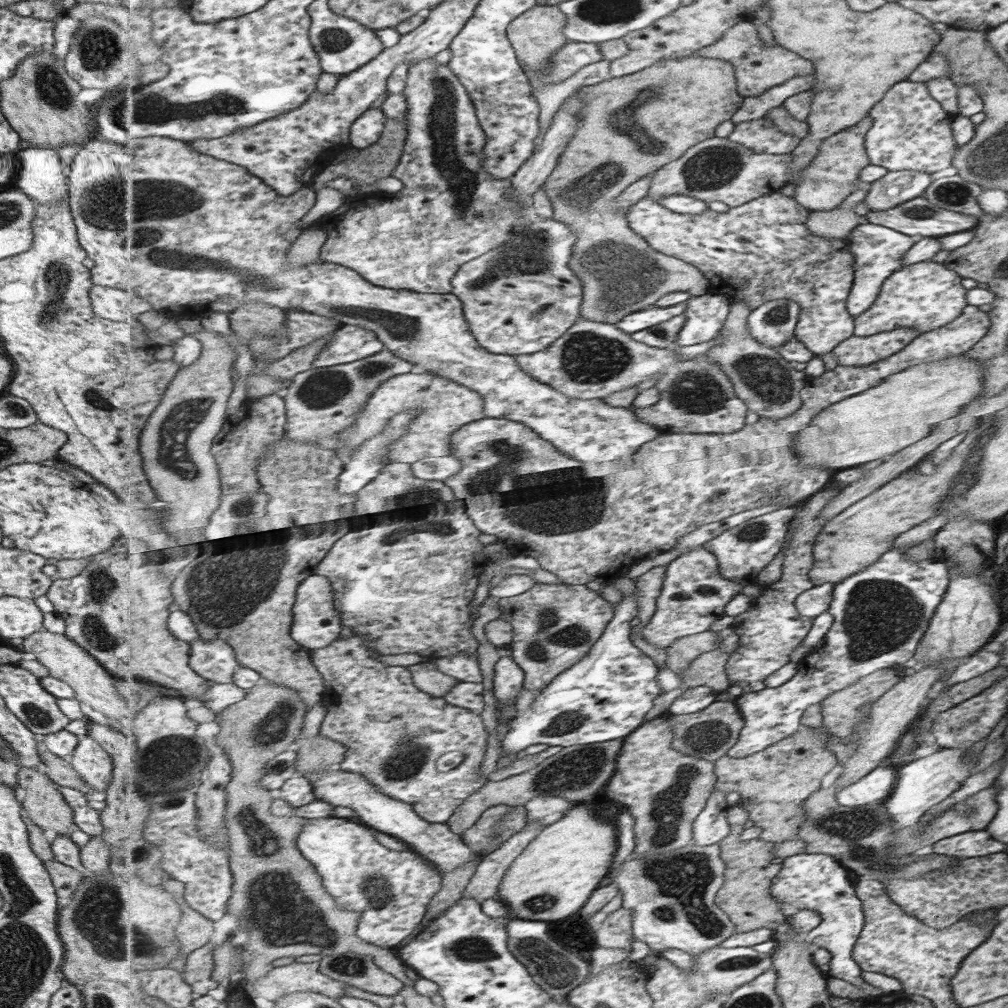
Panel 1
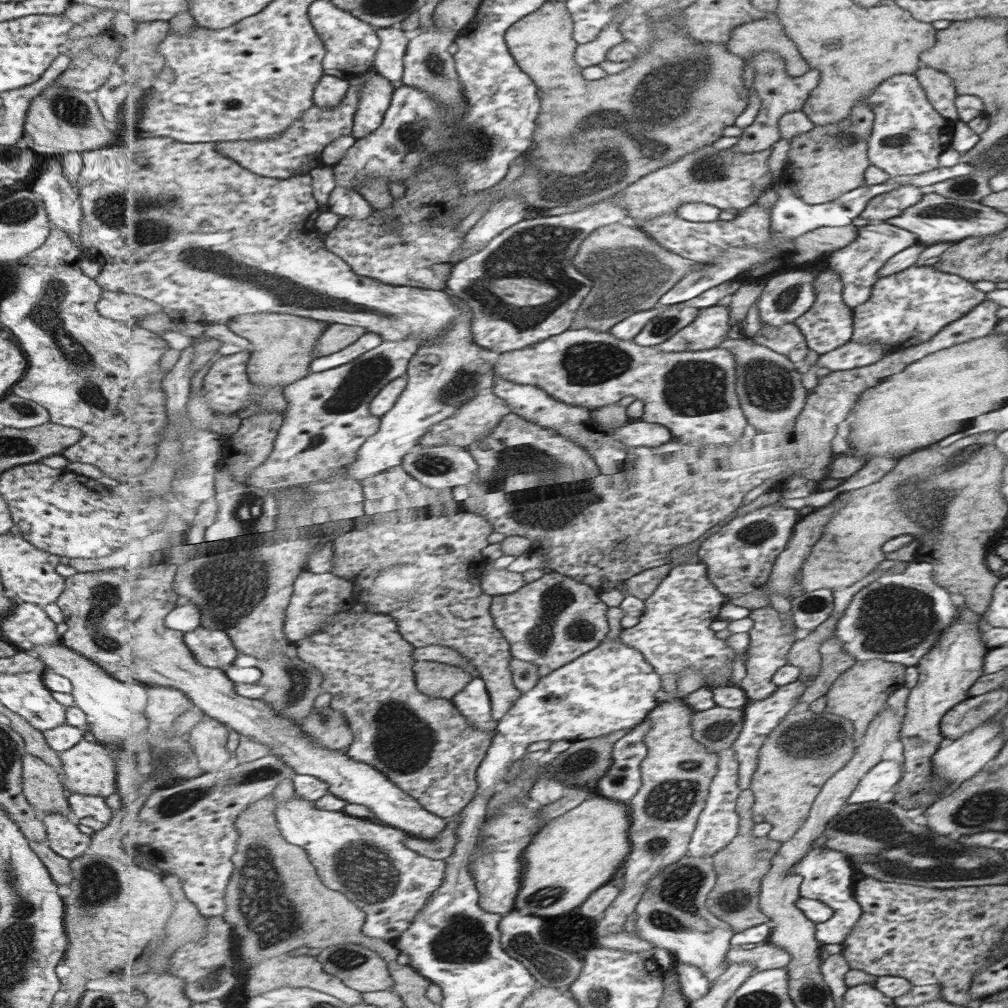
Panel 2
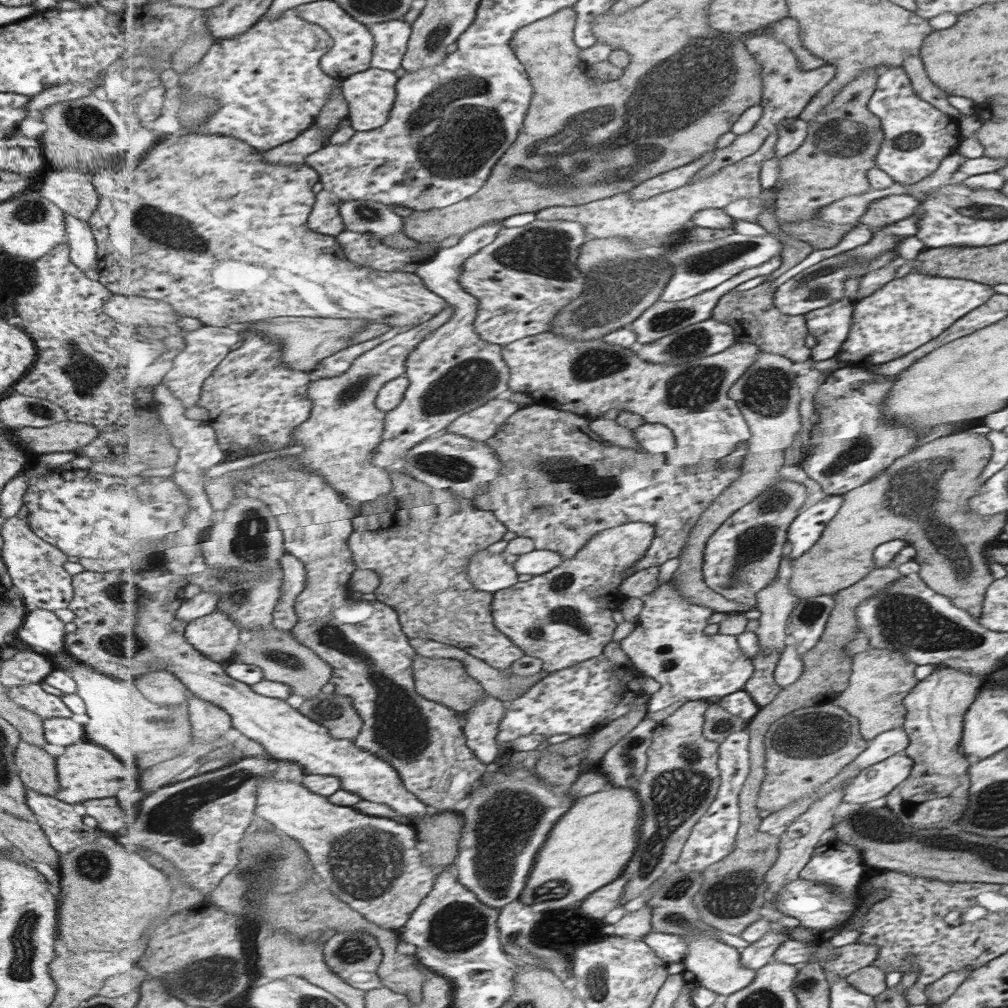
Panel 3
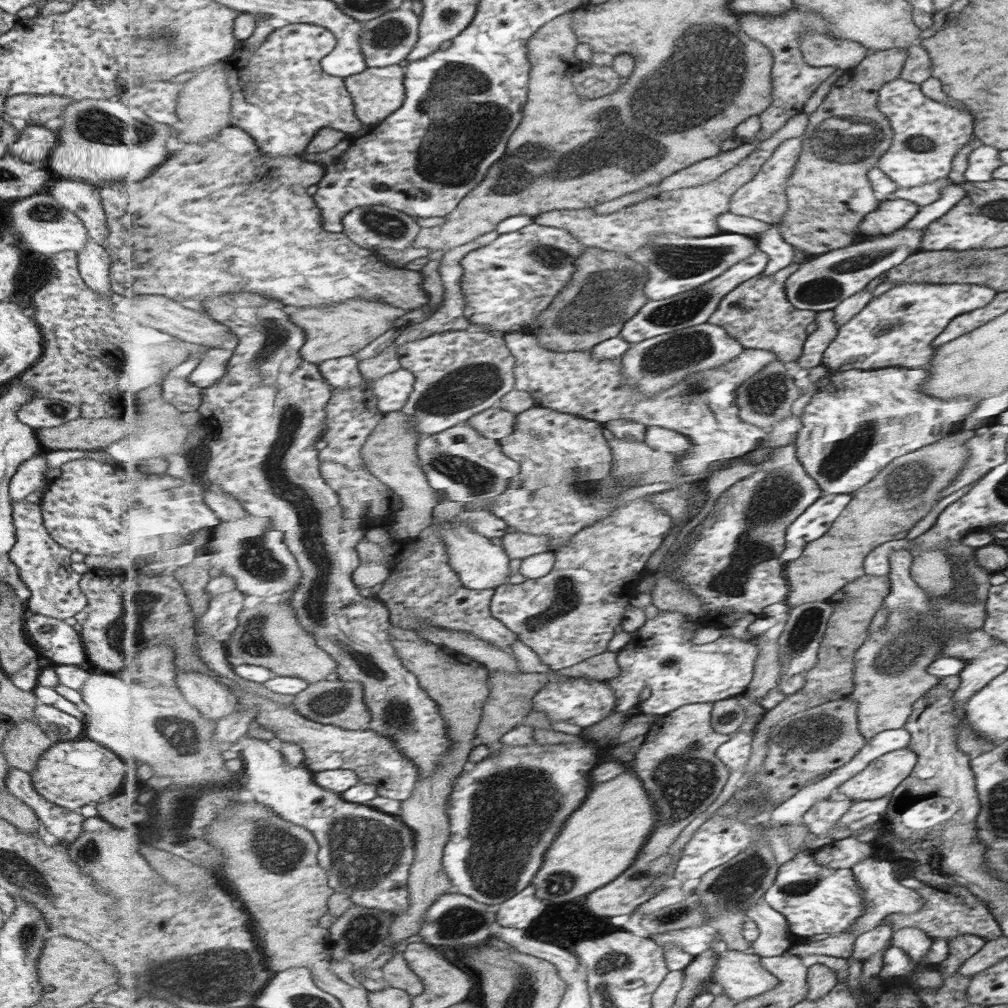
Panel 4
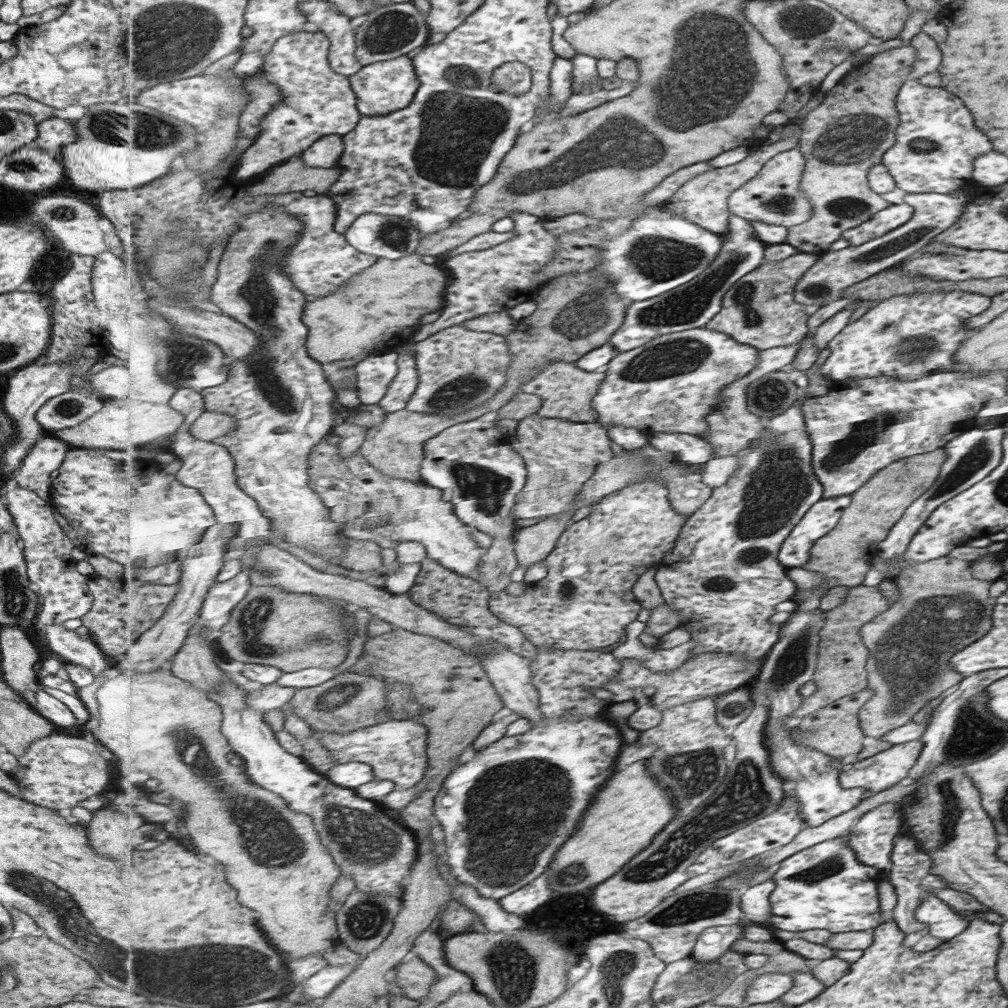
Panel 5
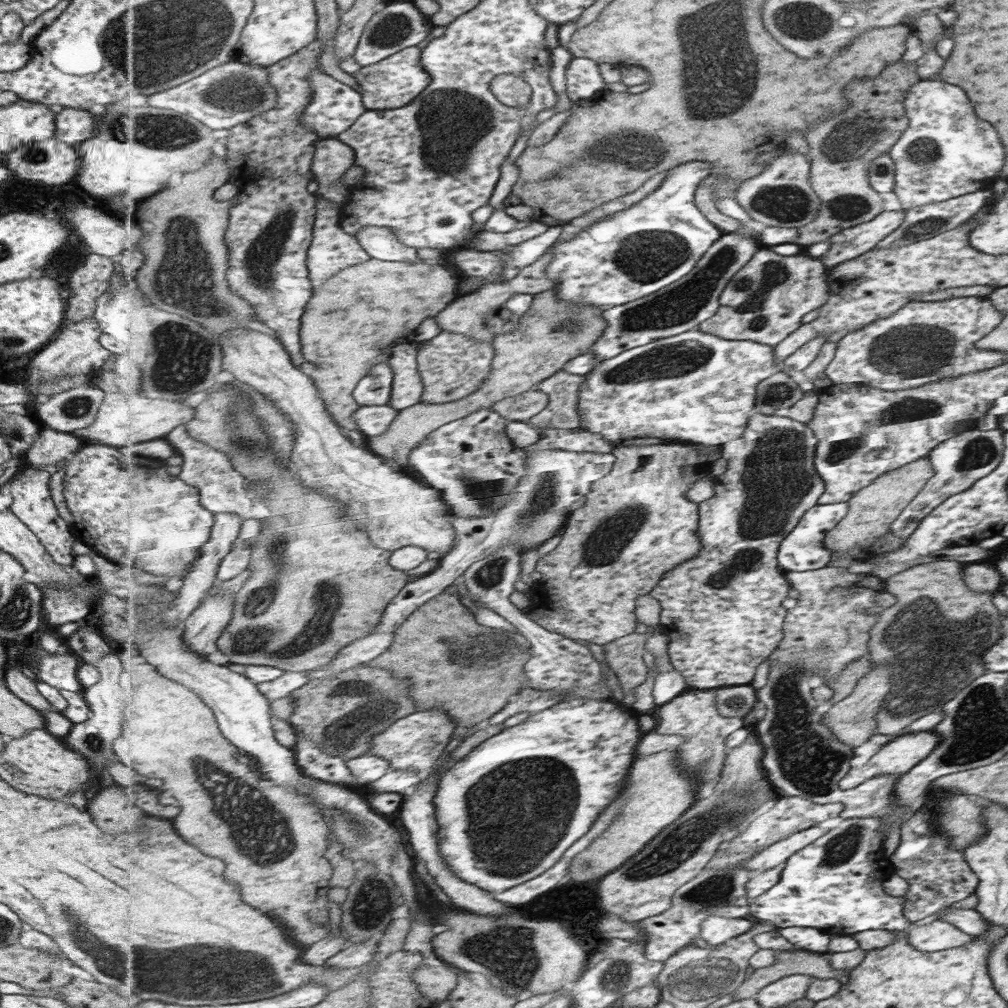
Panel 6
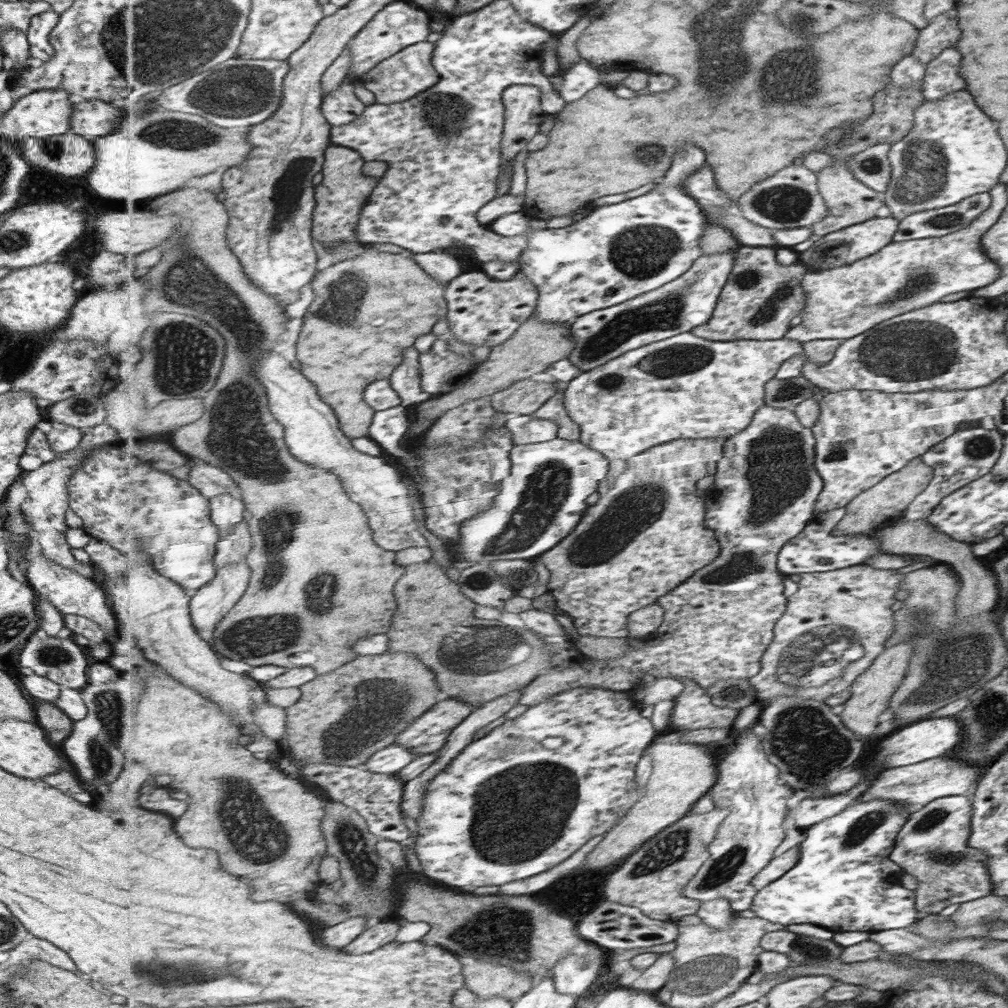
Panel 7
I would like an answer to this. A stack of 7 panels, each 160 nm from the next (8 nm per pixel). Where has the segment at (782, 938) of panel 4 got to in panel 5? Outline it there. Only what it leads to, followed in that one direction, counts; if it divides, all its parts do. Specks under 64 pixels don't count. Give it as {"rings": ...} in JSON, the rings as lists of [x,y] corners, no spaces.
{"rings":[[[770,876],[761,884],[748,888],[742,895],[741,908],[747,923],[772,927],[770,894],[776,889],[776,882]]]}

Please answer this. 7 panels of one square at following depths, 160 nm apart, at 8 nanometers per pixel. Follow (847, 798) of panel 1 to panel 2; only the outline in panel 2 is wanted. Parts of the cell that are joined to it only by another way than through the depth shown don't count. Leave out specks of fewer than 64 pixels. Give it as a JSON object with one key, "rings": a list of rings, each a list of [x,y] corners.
{"rings":[[[882,760],[860,778],[856,789],[848,798],[848,804],[869,803],[889,797],[890,792],[899,784],[901,766],[897,762]]]}

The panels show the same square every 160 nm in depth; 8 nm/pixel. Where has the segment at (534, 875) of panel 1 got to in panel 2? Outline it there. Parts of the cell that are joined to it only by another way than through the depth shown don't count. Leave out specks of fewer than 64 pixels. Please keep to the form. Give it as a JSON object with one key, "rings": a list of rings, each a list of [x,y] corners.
{"rings":[[[600,794],[546,824],[536,833],[537,838],[533,840],[529,850],[524,852],[525,886],[521,888],[521,894],[517,895],[517,910],[526,915],[559,916],[573,908],[579,908],[592,893],[615,878],[620,866],[627,861],[632,852],[631,825],[631,808]]]}

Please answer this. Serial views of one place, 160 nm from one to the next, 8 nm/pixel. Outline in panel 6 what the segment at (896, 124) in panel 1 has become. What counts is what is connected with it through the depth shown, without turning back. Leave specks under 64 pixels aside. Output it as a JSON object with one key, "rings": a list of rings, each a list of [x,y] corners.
{"rings":[[[921,79],[912,86],[904,99],[904,108],[909,117],[909,128],[901,133],[901,138],[892,145],[888,154],[895,164],[894,192],[900,202],[900,210],[906,211],[914,206],[932,202],[943,202],[973,192],[979,184],[998,177],[1003,168],[1004,148],[997,140],[995,128],[973,114],[969,100],[963,90],[939,79]]]}

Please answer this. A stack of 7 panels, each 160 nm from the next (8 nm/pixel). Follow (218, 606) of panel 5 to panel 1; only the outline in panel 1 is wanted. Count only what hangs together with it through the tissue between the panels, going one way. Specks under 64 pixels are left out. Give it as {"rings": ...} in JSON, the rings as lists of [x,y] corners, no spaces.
{"rings":[[[203,638],[195,639],[190,644],[190,662],[193,670],[208,678],[213,684],[233,683],[234,672],[239,663],[236,652],[226,640],[206,641]]]}

